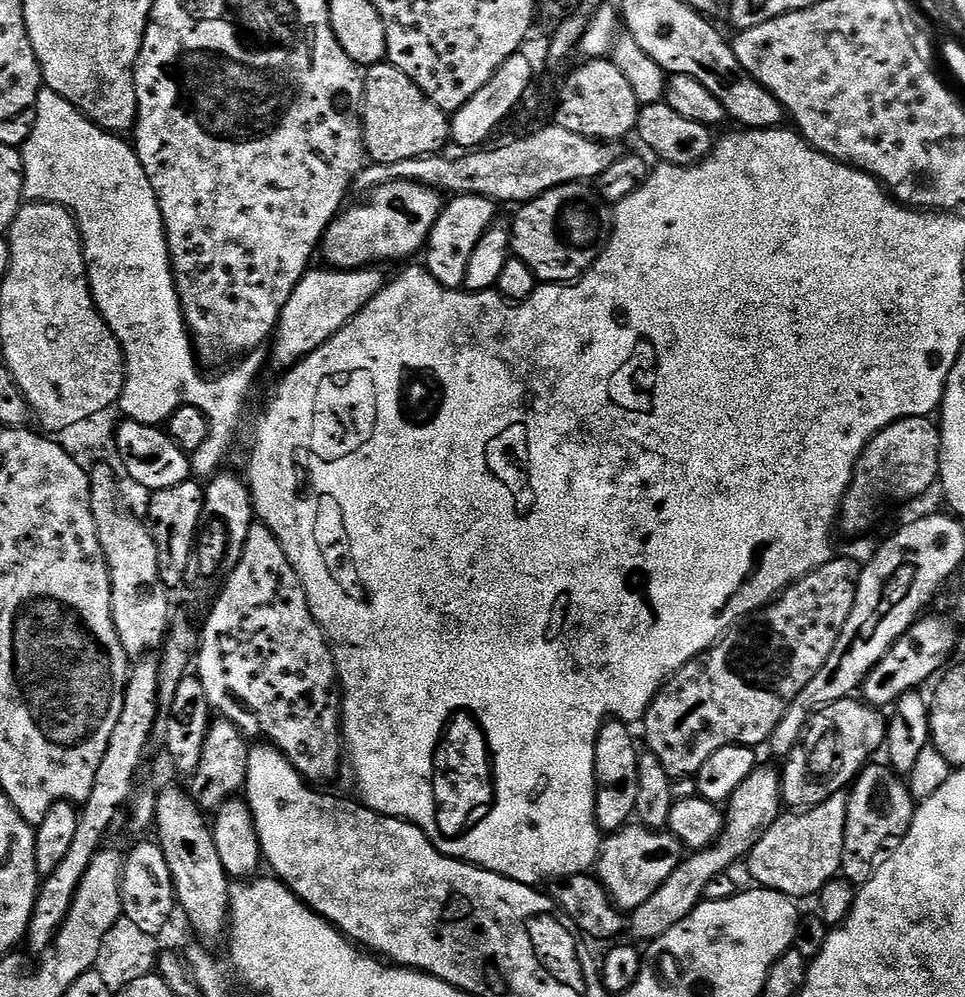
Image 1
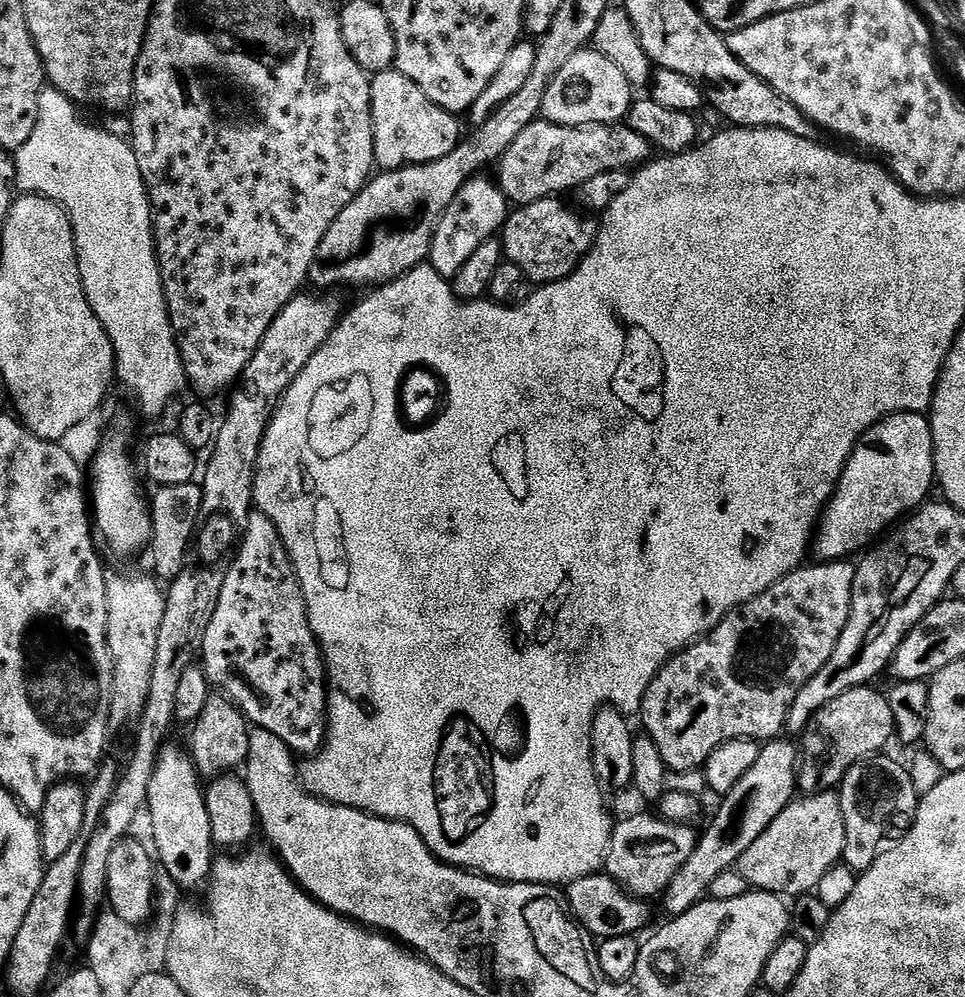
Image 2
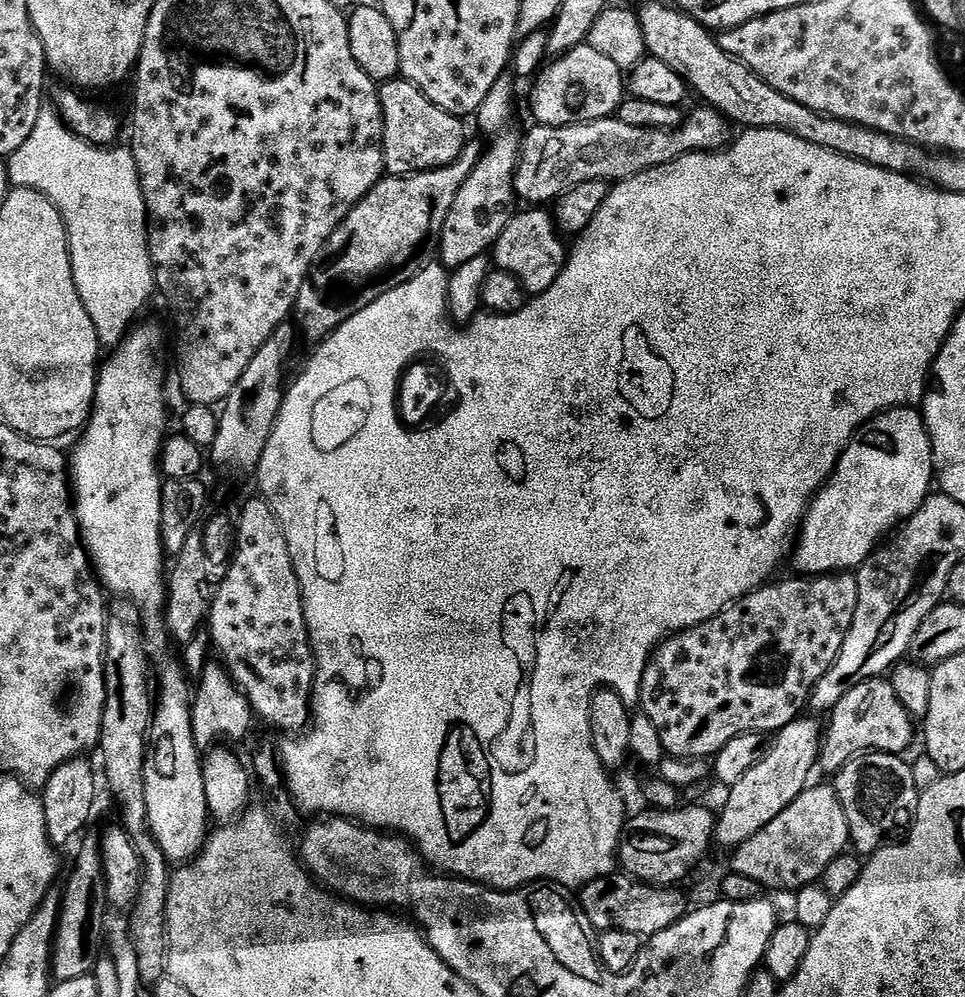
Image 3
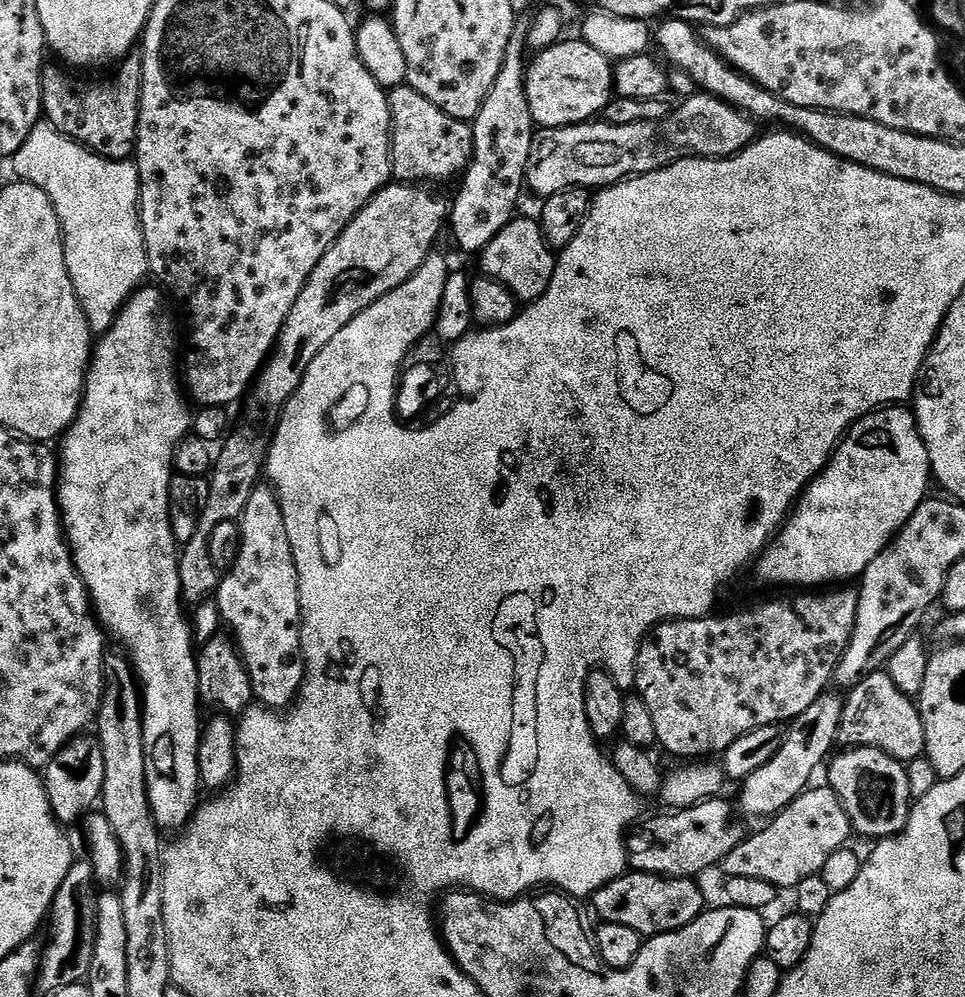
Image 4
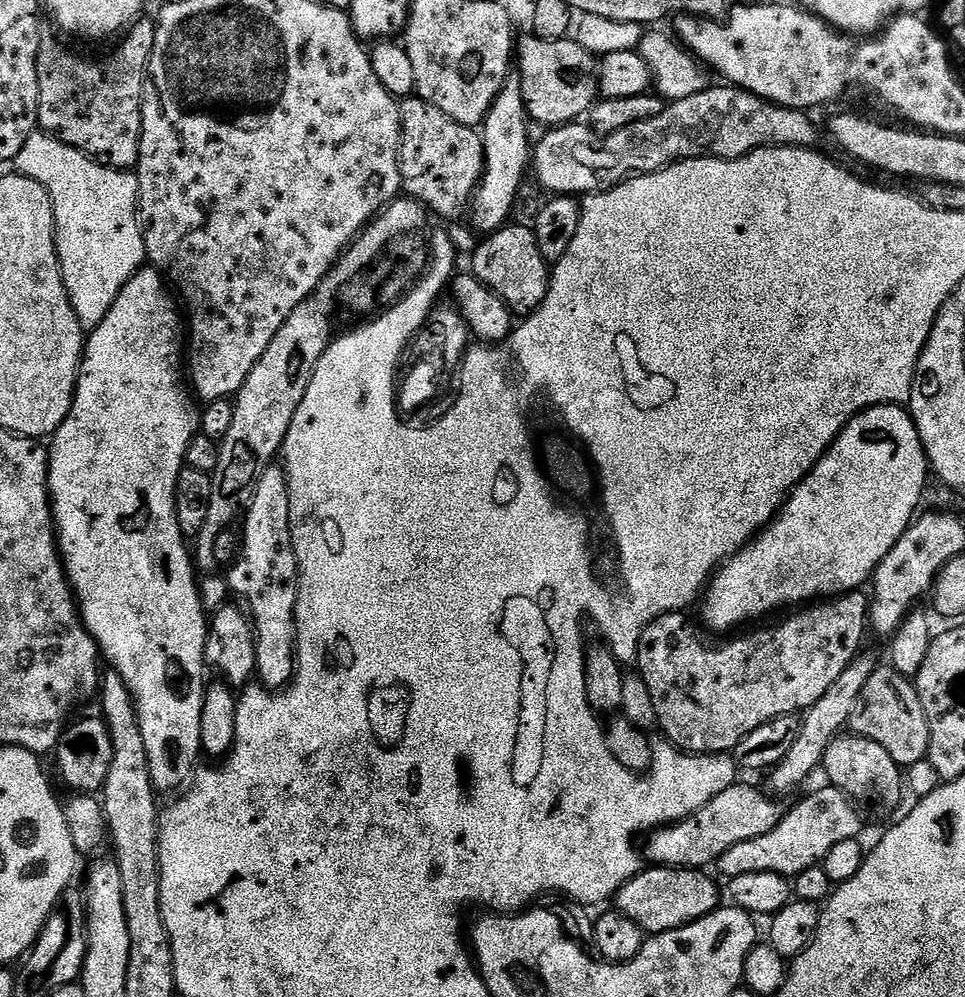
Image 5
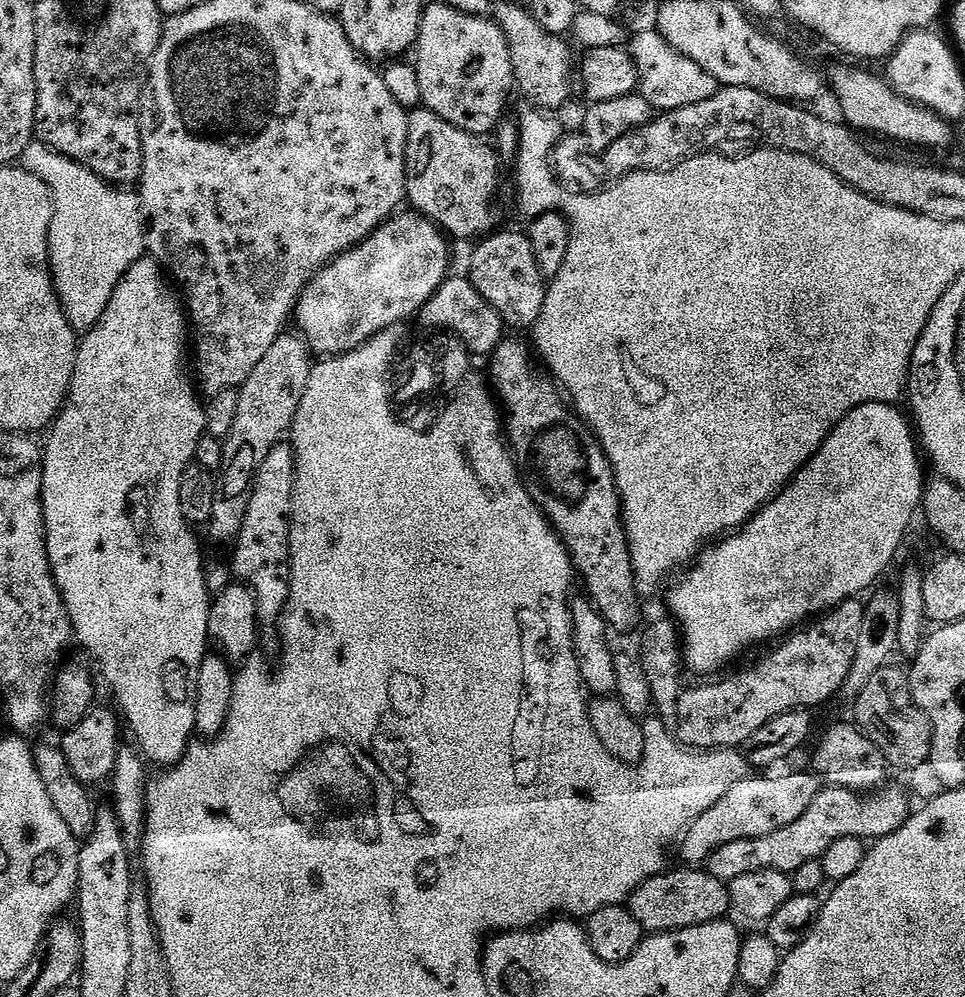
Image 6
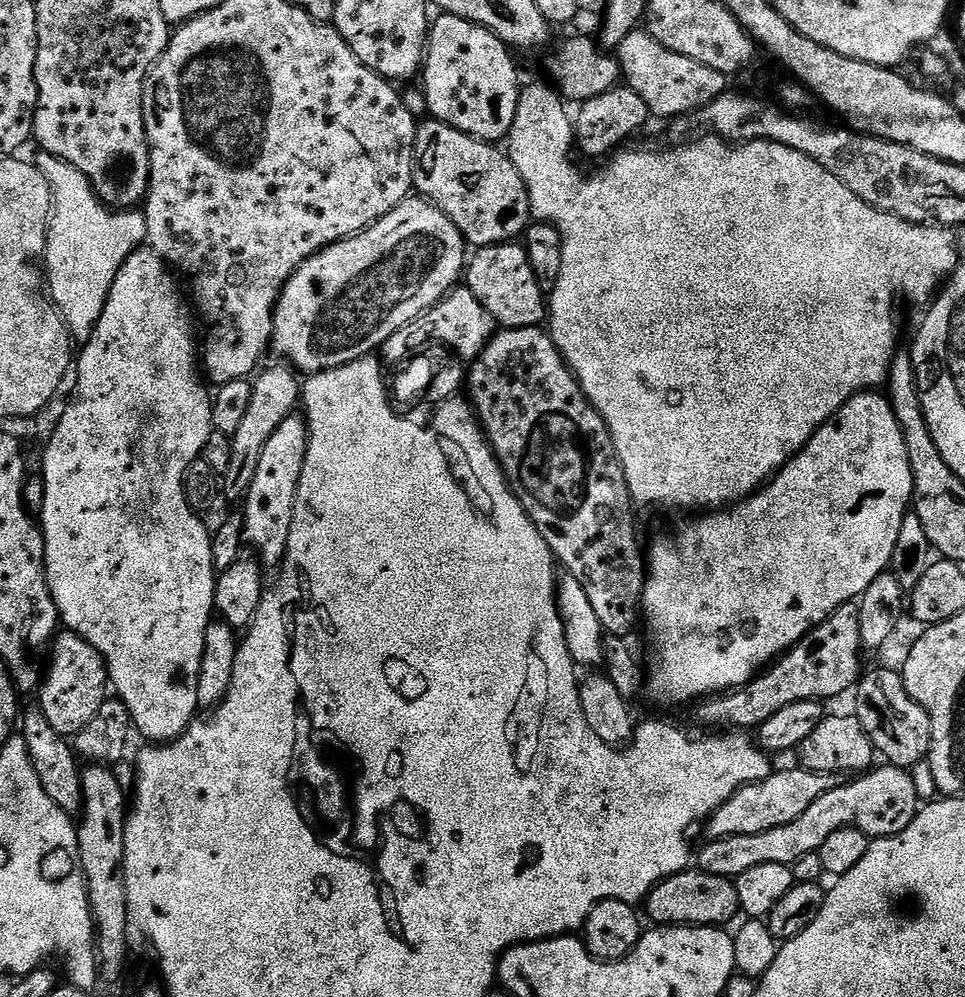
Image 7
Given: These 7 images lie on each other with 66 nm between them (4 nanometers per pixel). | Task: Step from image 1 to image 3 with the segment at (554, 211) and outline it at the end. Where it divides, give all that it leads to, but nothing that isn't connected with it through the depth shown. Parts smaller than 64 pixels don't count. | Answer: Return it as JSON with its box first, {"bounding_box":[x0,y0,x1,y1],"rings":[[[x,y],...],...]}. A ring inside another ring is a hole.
{"bounding_box":[490,206,570,294],"rings":[[[532,206],[527,210],[529,212],[520,210],[513,215],[506,230],[502,230],[498,242],[492,247],[490,256],[499,271],[509,272],[514,274],[514,278],[518,278],[525,293],[539,294],[550,290],[550,286],[558,282],[558,274],[562,274],[564,263],[568,261],[570,248],[560,229],[556,227],[551,211],[540,206]]]}

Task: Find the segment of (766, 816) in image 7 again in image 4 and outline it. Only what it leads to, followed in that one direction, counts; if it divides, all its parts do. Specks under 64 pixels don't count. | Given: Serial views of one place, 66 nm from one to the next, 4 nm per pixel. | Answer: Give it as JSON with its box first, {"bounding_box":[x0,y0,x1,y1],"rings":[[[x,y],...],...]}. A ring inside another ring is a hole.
{"bounding_box":[626,798,746,880],"rings":[[[724,798],[703,800],[692,808],[668,810],[665,816],[652,816],[648,821],[637,823],[627,833],[626,847],[628,863],[637,872],[649,872],[655,876],[667,876],[674,880],[700,878],[707,868],[723,865],[724,859],[746,838],[746,831],[740,824],[732,824],[732,808]]]}

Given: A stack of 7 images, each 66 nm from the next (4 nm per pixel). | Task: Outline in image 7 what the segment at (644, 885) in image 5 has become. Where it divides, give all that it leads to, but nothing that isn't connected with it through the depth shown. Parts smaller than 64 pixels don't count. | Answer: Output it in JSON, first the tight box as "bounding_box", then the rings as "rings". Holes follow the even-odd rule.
{"bounding_box":[646,870,741,926],"rings":[[[699,870],[679,872],[654,886],[646,907],[649,918],[653,920],[651,923],[656,926],[728,926],[735,916],[741,915],[735,883],[729,877],[712,876]]]}

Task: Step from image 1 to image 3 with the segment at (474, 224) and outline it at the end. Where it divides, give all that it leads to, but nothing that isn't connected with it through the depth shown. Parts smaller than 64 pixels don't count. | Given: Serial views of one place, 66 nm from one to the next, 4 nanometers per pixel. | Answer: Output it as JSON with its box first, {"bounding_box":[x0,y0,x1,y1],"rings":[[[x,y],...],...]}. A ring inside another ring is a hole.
{"bounding_box":[438,74,525,270],"rings":[[[508,74],[498,78],[490,94],[486,94],[486,102],[482,102],[474,117],[475,123],[480,123],[481,130],[488,135],[488,140],[486,151],[480,155],[474,170],[470,170],[470,178],[462,182],[462,190],[458,190],[454,206],[450,206],[450,214],[442,226],[438,260],[449,270],[466,266],[466,262],[491,253],[502,230],[506,230],[518,208],[516,171],[525,133],[520,132],[516,125],[516,88],[511,79],[513,77]]]}

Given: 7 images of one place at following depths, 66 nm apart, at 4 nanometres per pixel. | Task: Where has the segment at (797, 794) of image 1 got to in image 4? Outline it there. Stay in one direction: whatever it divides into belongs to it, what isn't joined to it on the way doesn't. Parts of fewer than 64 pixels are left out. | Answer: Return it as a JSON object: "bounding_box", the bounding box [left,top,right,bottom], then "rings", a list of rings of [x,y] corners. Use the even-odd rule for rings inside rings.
{"bounding_box":[836,670,926,762],"rings":[[[884,670],[867,673],[847,693],[836,738],[845,749],[877,748],[901,762],[921,759],[926,742],[917,701],[902,694]]]}

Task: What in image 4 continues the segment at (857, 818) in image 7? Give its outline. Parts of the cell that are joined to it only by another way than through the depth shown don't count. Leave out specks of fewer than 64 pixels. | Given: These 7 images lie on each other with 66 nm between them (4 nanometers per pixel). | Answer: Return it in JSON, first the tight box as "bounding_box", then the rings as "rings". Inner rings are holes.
{"bounding_box":[723,786,853,890],"rings":[[[827,786],[816,787],[809,787],[797,800],[790,802],[790,806],[771,817],[761,832],[753,836],[751,833],[742,843],[734,846],[724,859],[723,875],[762,878],[762,882],[770,882],[777,890],[795,890],[802,878],[819,876],[822,866],[826,866],[826,858],[849,843],[848,836],[853,835],[853,830],[852,820],[840,805],[834,790]]]}

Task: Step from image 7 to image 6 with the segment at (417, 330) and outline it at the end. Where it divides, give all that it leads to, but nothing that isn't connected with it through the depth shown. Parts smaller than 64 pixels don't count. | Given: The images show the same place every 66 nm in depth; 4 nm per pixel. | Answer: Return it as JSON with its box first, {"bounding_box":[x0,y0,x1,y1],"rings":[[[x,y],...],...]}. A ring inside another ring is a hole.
{"bounding_box":[419,275,506,357],"rings":[[[449,275],[440,284],[437,290],[424,305],[421,306],[419,319],[424,319],[423,327],[428,330],[447,330],[456,332],[455,339],[465,345],[469,353],[487,357],[496,351],[501,340],[506,336],[506,325],[504,319],[478,294],[476,287],[472,285],[471,279],[467,275]]]}

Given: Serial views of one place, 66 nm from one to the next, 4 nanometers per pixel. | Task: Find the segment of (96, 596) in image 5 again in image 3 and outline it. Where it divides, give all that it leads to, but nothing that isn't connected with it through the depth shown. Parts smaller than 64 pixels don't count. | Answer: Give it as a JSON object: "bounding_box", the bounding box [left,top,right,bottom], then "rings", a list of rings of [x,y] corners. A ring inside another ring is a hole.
{"bounding_box":[70,322,210,866],"rings":[[[140,322],[133,327],[132,331],[115,345],[116,353],[112,357],[103,361],[96,378],[96,402],[92,406],[92,415],[88,417],[88,423],[82,429],[80,441],[76,444],[76,449],[70,452],[70,483],[72,486],[72,495],[74,497],[74,507],[76,509],[76,521],[80,524],[82,539],[85,548],[88,549],[88,555],[94,565],[94,571],[103,587],[109,593],[121,596],[121,601],[130,602],[131,607],[138,610],[142,620],[142,635],[146,645],[146,651],[154,665],[154,672],[160,675],[160,688],[158,684],[158,703],[155,705],[152,713],[152,726],[150,735],[146,741],[146,755],[144,758],[144,789],[146,790],[146,814],[148,815],[148,831],[158,842],[162,854],[173,865],[180,866],[185,862],[191,862],[200,855],[200,849],[204,846],[204,841],[209,835],[210,817],[208,807],[206,806],[206,789],[202,787],[202,752],[197,748],[194,742],[194,730],[192,729],[192,697],[193,689],[190,687],[189,677],[185,673],[184,665],[179,659],[172,657],[173,641],[168,634],[166,623],[166,601],[168,598],[168,589],[166,587],[166,553],[164,543],[162,542],[162,490],[164,489],[164,480],[160,471],[160,454],[164,450],[164,441],[169,435],[168,429],[168,400],[164,397],[164,364],[160,361],[160,355],[164,352],[164,332],[156,324],[144,324]]]}

